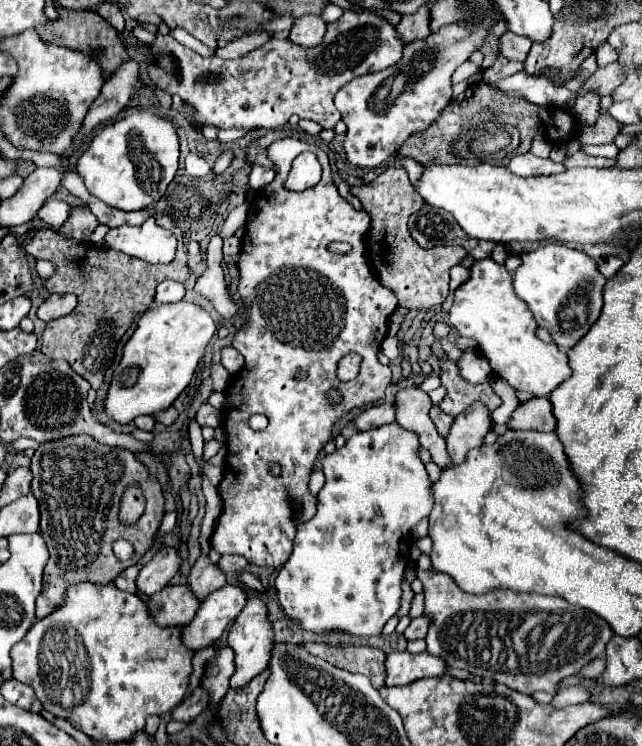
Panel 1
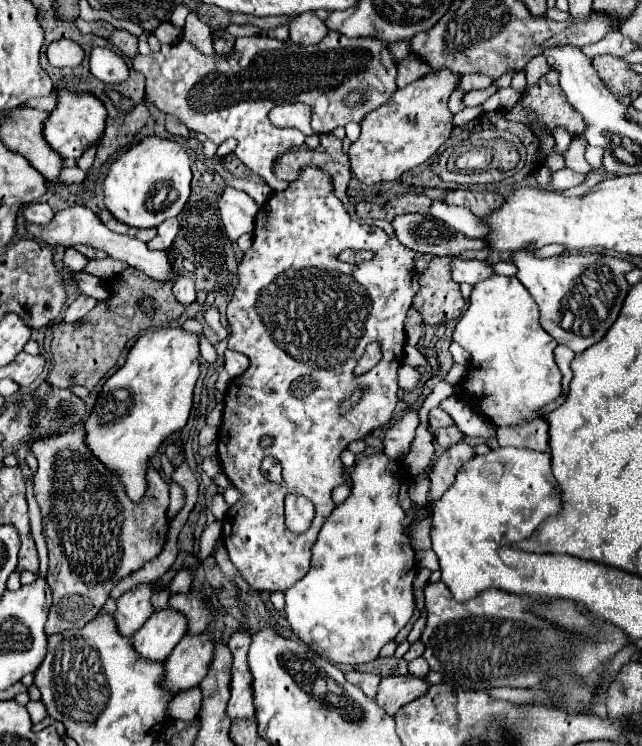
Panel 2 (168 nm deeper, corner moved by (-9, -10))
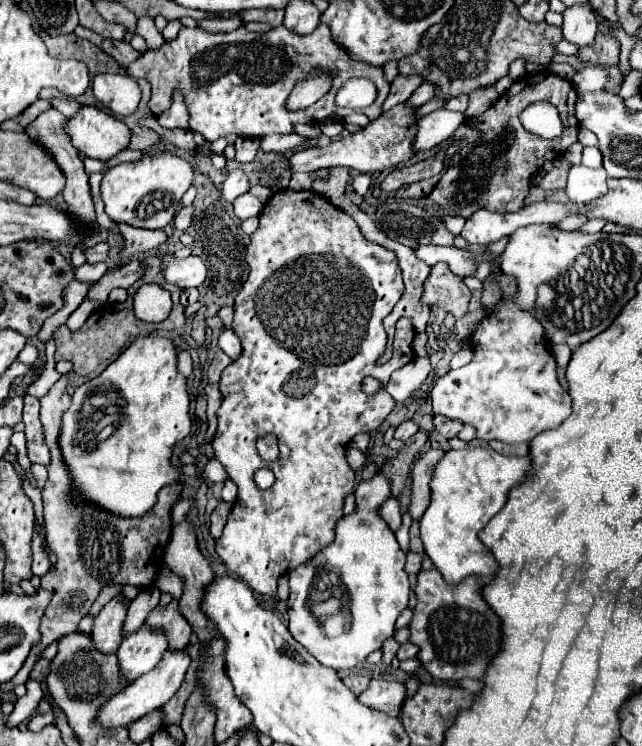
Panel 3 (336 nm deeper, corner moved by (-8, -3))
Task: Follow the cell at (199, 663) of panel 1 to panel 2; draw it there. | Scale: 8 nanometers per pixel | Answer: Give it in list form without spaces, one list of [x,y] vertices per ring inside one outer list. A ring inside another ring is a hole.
[[[191,688],[187,692],[177,694],[169,706],[167,706],[167,716],[171,720],[185,720],[185,722],[193,722],[199,714],[201,708],[201,692],[199,688]]]

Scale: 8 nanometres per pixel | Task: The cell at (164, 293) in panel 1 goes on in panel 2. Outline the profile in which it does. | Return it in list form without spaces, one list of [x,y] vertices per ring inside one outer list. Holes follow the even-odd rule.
[[[71,206],[71,208],[65,208],[61,212],[55,212],[55,220],[51,220],[51,224],[25,224],[25,230],[27,234],[31,234],[33,238],[37,240],[43,240],[45,244],[49,246],[63,246],[63,248],[71,248],[71,246],[77,246],[77,244],[87,244],[95,250],[103,250],[107,252],[111,258],[115,260],[123,260],[127,262],[129,266],[133,268],[141,268],[145,274],[159,280],[159,282],[171,282],[173,284],[173,294],[175,298],[181,302],[181,304],[193,304],[197,300],[197,292],[195,292],[195,282],[193,278],[181,274],[175,270],[173,266],[173,260],[169,256],[169,252],[163,252],[163,250],[149,250],[145,242],[133,238],[133,236],[123,236],[123,234],[115,234],[111,232],[101,220],[99,216],[89,210],[87,206]]]

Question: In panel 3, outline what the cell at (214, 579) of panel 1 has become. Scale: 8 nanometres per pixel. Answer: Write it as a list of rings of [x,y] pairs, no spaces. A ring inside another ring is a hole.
[[[172,599],[166,607],[156,607],[150,611],[148,625],[154,627],[162,627],[168,635],[168,645],[170,649],[182,649],[188,645],[188,639],[192,635],[192,627],[190,623],[184,619],[184,615],[178,609],[178,599]]]

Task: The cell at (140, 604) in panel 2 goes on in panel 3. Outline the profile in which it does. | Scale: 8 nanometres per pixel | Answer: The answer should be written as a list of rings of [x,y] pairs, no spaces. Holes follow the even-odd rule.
[[[114,597],[94,619],[94,629],[92,629],[92,637],[94,643],[98,645],[98,649],[106,651],[106,653],[116,653],[118,645],[122,643],[124,635],[124,619],[128,613],[128,603],[124,597]]]

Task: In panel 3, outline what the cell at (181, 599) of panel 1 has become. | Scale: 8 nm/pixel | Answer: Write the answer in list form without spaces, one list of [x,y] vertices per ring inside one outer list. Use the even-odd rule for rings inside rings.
[[[142,625],[138,631],[124,637],[116,655],[122,673],[130,681],[134,681],[134,677],[140,677],[150,669],[154,669],[166,649],[168,649],[166,633],[160,627]]]

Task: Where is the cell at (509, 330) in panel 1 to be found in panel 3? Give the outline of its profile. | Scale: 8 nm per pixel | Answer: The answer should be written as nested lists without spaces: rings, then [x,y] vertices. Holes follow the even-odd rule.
[[[500,273],[496,281],[500,289],[500,301],[490,309],[482,307],[484,315],[470,329],[470,345],[474,351],[472,361],[460,369],[452,369],[446,375],[438,377],[430,391],[430,397],[434,413],[474,425],[480,439],[522,443],[532,441],[544,429],[560,425],[570,415],[570,395],[562,389],[562,385],[556,379],[556,361],[548,351],[542,323],[538,323],[526,309],[522,309],[514,301],[518,283],[514,281],[514,277],[506,273]]]

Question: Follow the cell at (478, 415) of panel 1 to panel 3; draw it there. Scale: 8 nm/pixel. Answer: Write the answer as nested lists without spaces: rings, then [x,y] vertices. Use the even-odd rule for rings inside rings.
[[[428,449],[426,453],[420,455],[418,463],[412,469],[412,503],[410,503],[412,519],[420,519],[430,505],[430,495],[432,495],[430,481],[434,467],[442,459],[442,455],[444,455],[442,449]]]

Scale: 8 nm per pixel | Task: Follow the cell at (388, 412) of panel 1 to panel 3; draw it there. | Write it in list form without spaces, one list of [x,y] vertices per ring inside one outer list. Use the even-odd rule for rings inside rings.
[[[404,421],[396,427],[396,433],[394,433],[394,439],[400,439],[400,441],[406,441],[410,439],[414,433],[418,431],[418,425],[414,421]]]

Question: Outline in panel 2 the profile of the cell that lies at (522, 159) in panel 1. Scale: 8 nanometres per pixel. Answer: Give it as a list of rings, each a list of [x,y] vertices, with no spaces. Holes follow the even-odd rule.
[[[563,168],[563,170],[559,170],[559,172],[553,172],[553,184],[555,184],[555,188],[561,192],[561,190],[567,190],[567,188],[573,188],[573,186],[579,186],[579,184],[583,184],[587,180],[587,176],[585,174],[577,174],[577,172],[573,172],[573,170],[569,170],[569,168]]]

